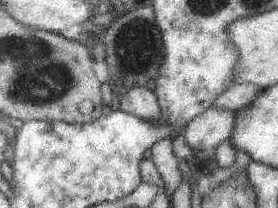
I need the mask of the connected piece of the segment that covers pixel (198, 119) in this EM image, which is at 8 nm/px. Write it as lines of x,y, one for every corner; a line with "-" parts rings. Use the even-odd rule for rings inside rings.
213,106
195,116
186,126
183,137
193,151
215,149
221,142
230,138
235,126
236,112
217,110

